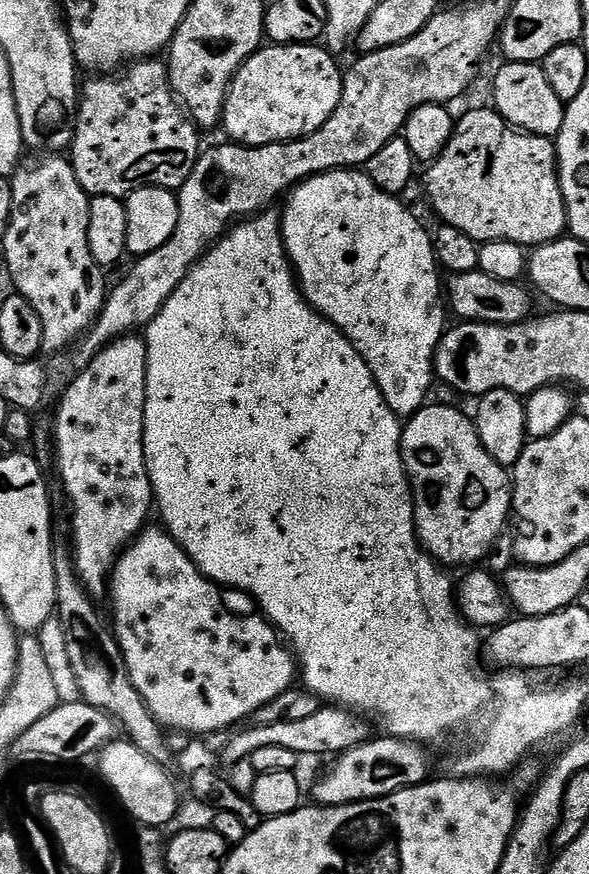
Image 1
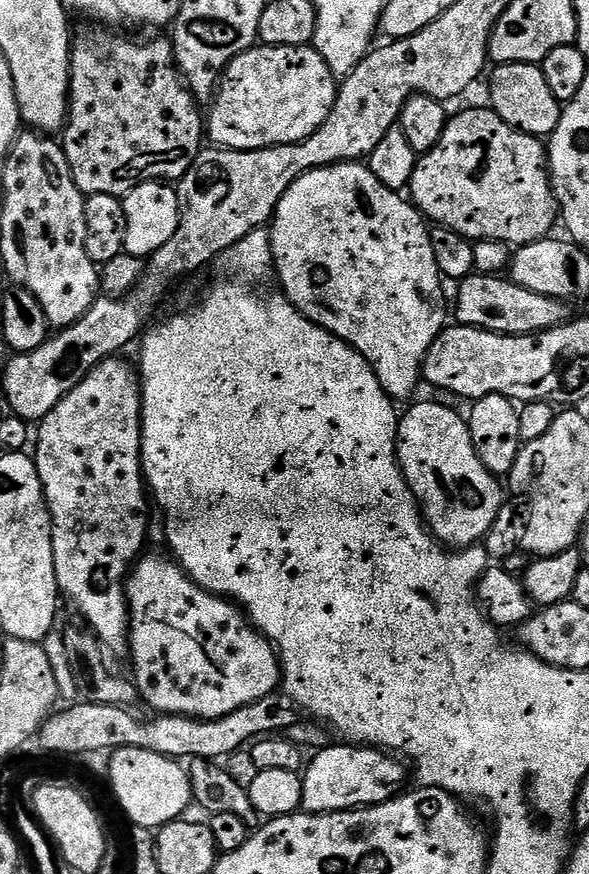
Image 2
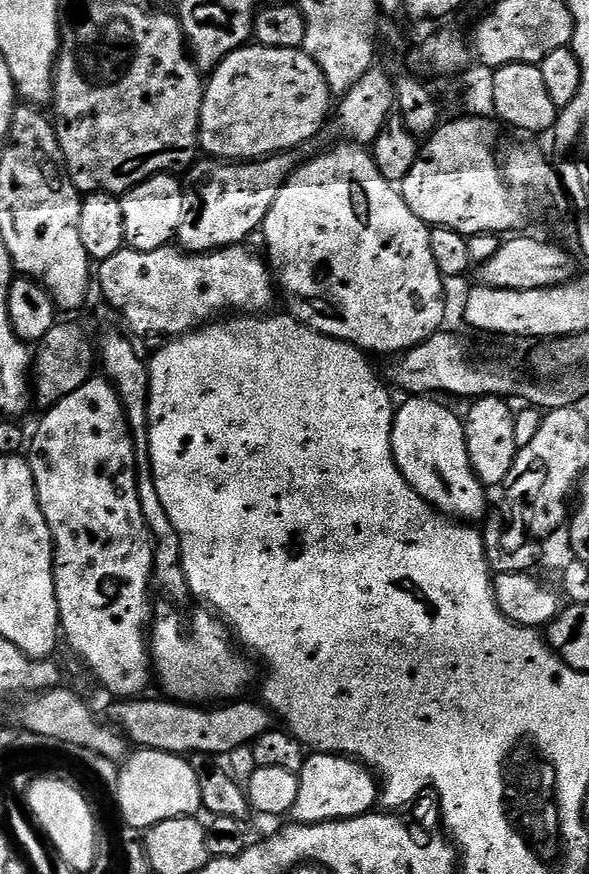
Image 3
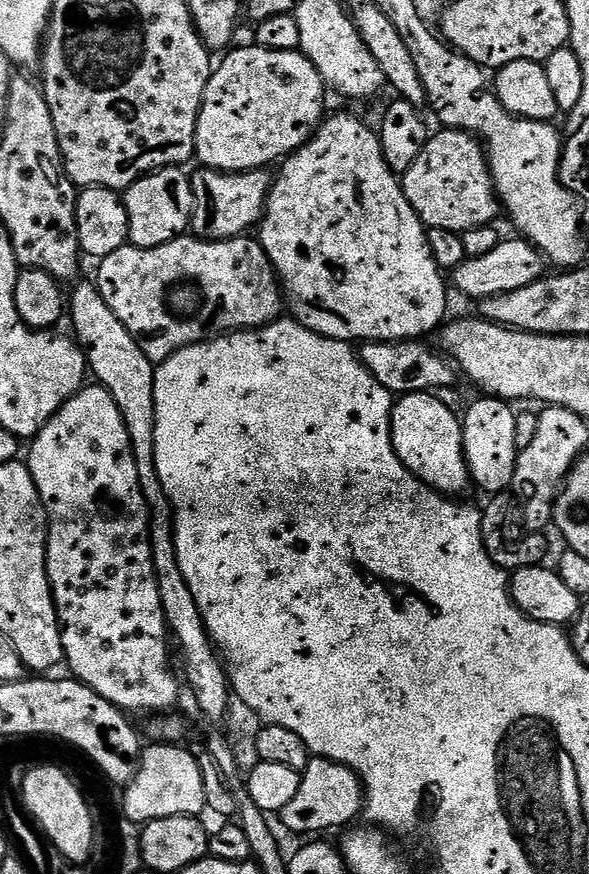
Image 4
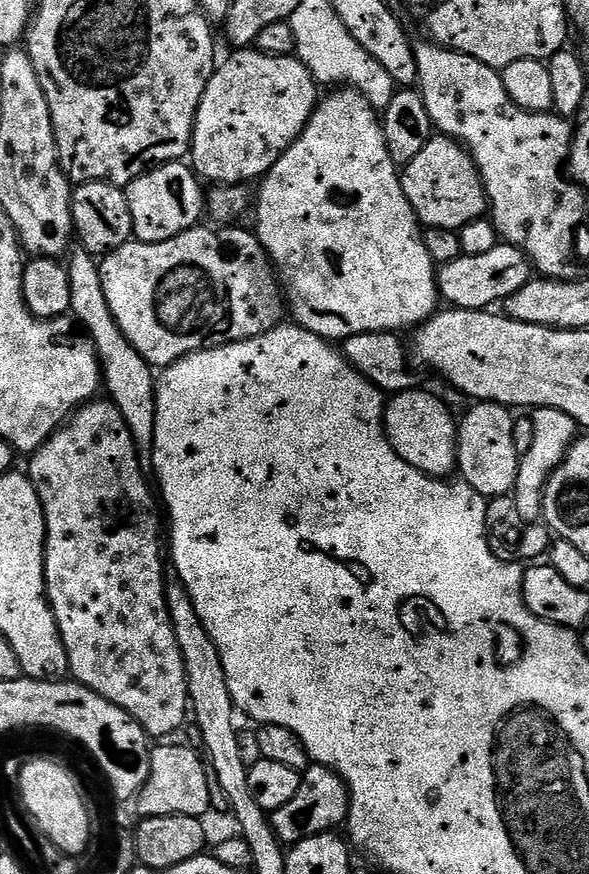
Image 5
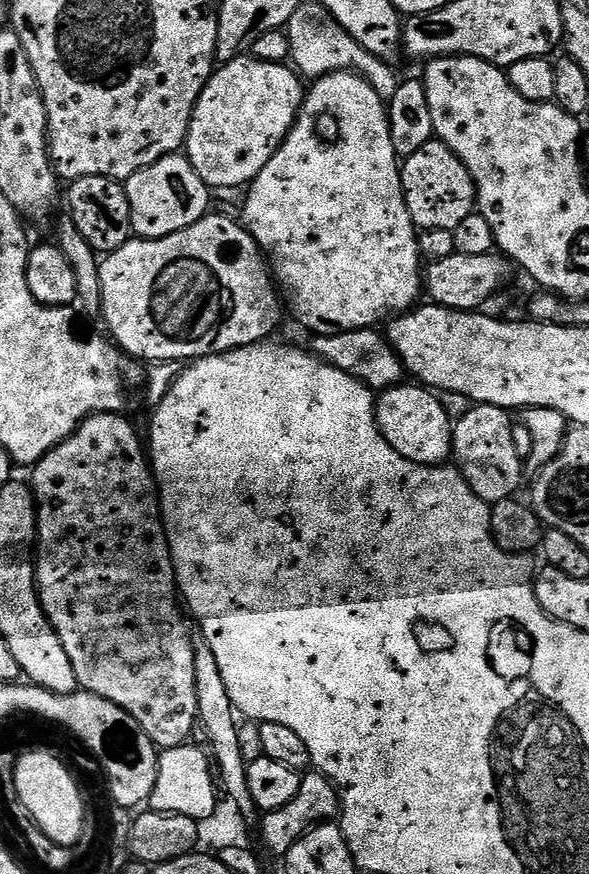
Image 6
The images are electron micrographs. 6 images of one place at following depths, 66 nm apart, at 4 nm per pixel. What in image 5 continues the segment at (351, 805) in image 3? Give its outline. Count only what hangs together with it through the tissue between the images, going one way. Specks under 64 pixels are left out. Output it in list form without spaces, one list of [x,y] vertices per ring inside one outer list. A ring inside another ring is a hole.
[[[309,763],[304,769],[298,791],[276,812],[271,813],[272,830],[280,843],[291,846],[311,836],[339,829],[348,818],[348,788],[343,778],[323,764]]]

